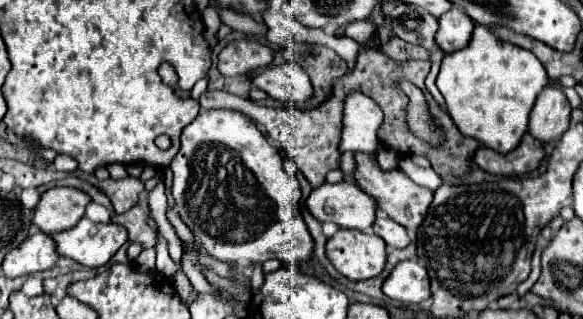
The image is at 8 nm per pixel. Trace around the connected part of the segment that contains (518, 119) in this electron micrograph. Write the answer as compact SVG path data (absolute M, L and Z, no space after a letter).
M476 24L470 44L444 56L436 86L446 100L448 114L464 136L476 138L484 146L506 154L520 144L528 130L528 116L536 96L548 82L550 78L542 62L532 52L510 46L498 40L488 28Z

